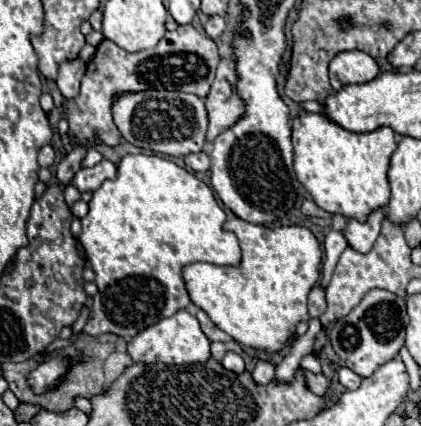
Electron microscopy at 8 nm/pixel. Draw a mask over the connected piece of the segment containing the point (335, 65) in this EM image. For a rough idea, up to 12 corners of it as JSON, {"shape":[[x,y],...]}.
{"shape":[[359,50],[341,52],[329,64],[331,86],[369,82],[377,62]]}

